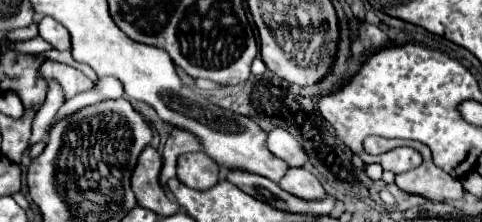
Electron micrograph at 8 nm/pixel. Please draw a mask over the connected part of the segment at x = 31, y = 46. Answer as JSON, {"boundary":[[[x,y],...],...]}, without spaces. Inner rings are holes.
{"boundary":[[[36,36],[36,38],[28,40],[28,42],[16,44],[16,48],[18,48],[20,52],[30,52],[30,54],[40,54],[40,52],[48,52],[48,50],[52,50],[52,44],[50,44],[50,42],[46,42],[44,38]]]}

